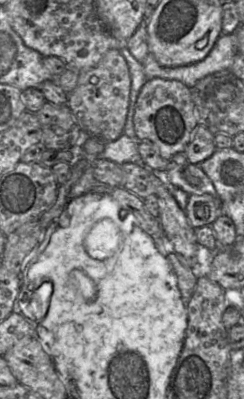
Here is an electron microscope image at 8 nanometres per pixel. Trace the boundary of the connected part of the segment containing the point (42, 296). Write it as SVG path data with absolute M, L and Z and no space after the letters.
M20 274L20 279L20 290L16 299L16 311L19 312L27 320L33 321L36 324L40 323L47 314L51 295L53 292L53 285L51 282L45 282L38 289L31 292L28 289L28 276Z

